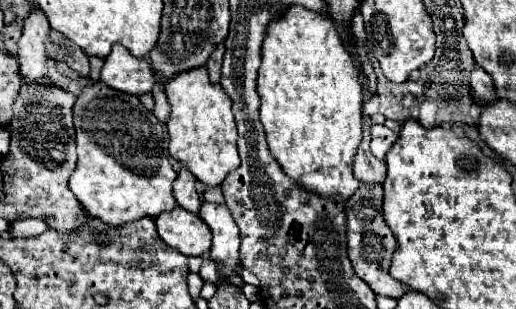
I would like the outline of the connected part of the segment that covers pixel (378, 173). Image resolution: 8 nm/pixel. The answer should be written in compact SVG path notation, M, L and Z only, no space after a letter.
M363 116L363 140L359 144L359 150L357 150L357 158L355 158L355 178L361 182L361 184L369 184L369 186L375 186L375 184L383 184L385 182L385 176L387 176L387 170L385 170L385 162L377 160L371 150L369 150L369 126L373 126L371 118L369 116Z

